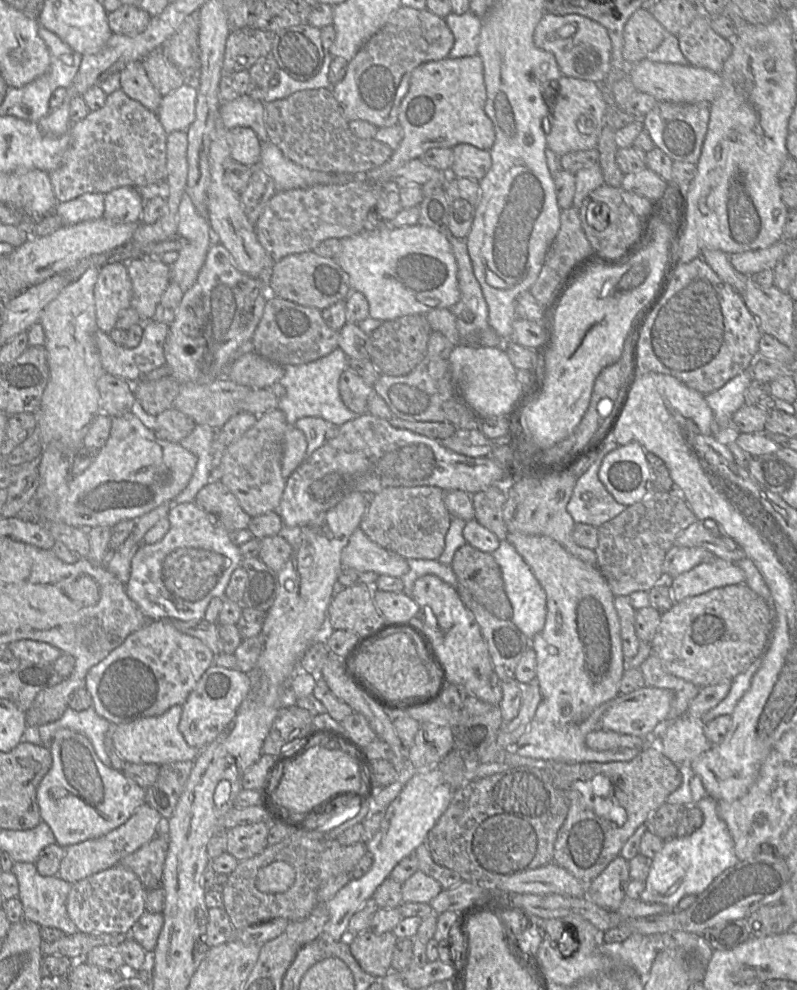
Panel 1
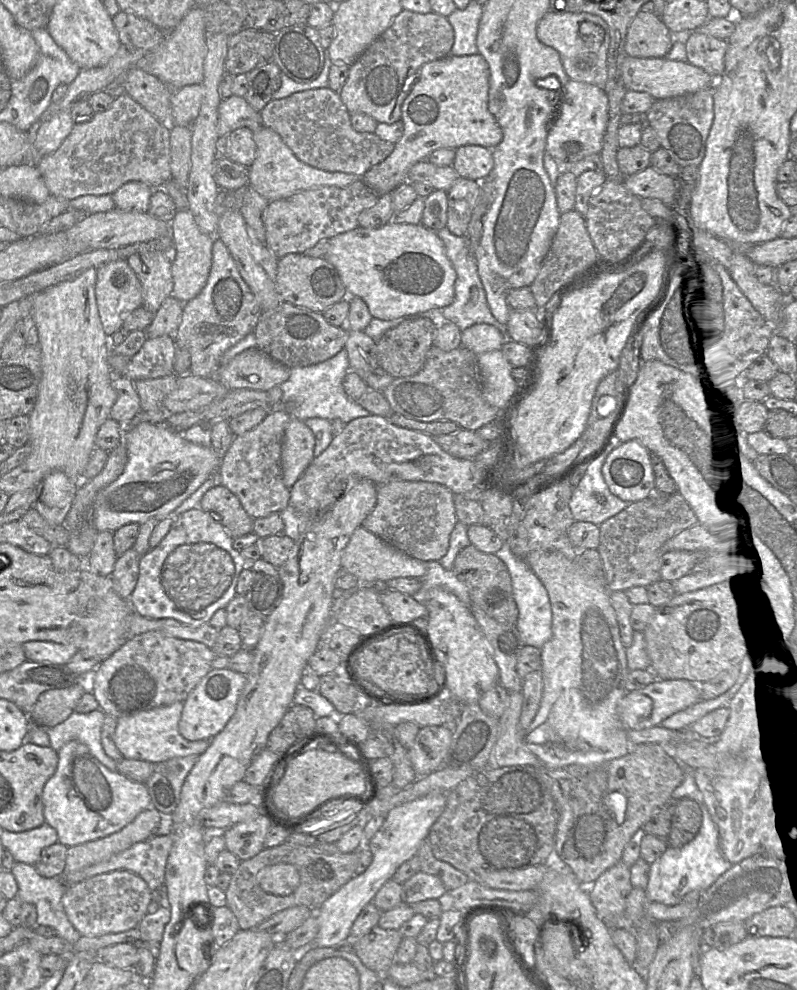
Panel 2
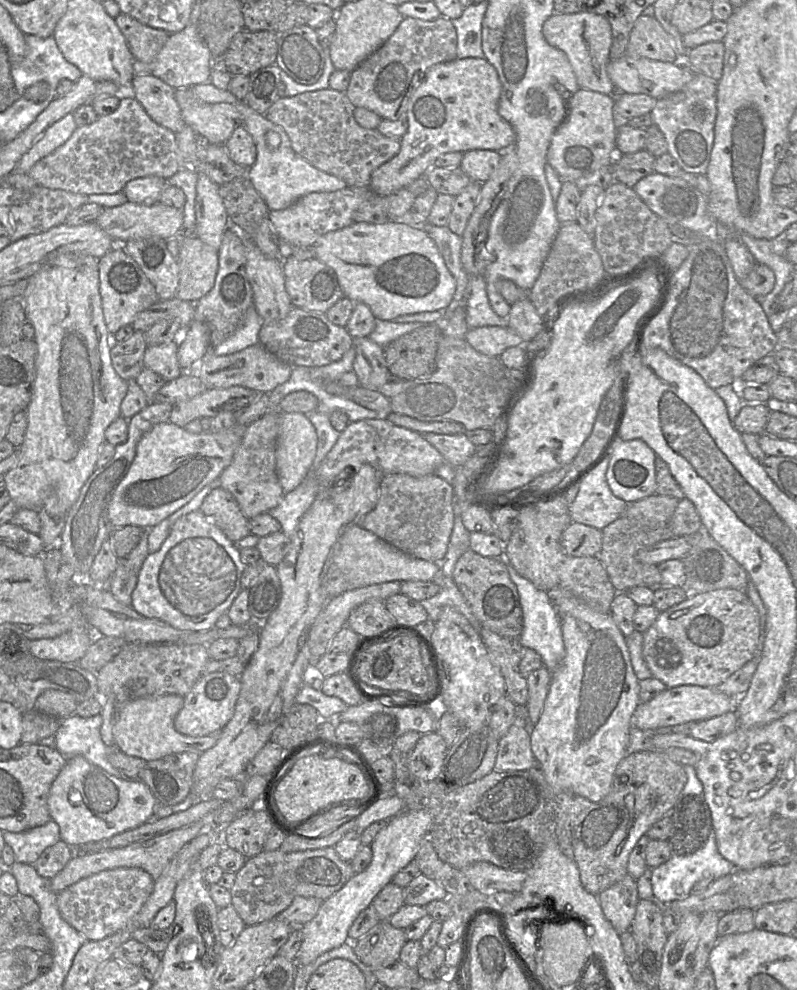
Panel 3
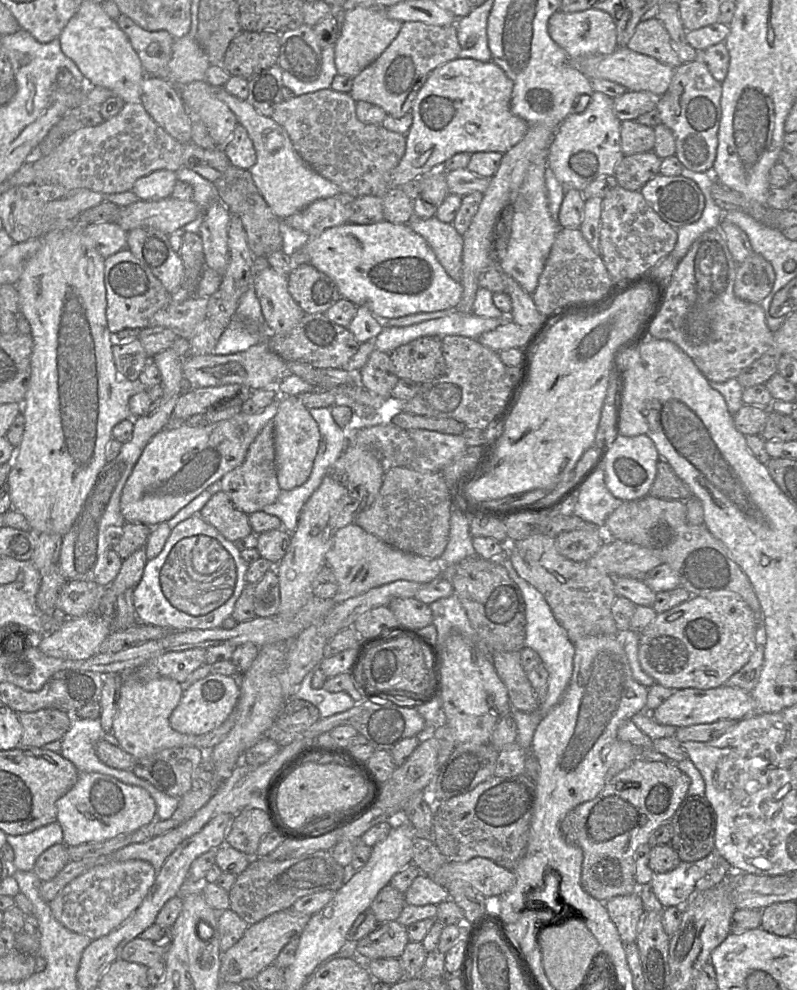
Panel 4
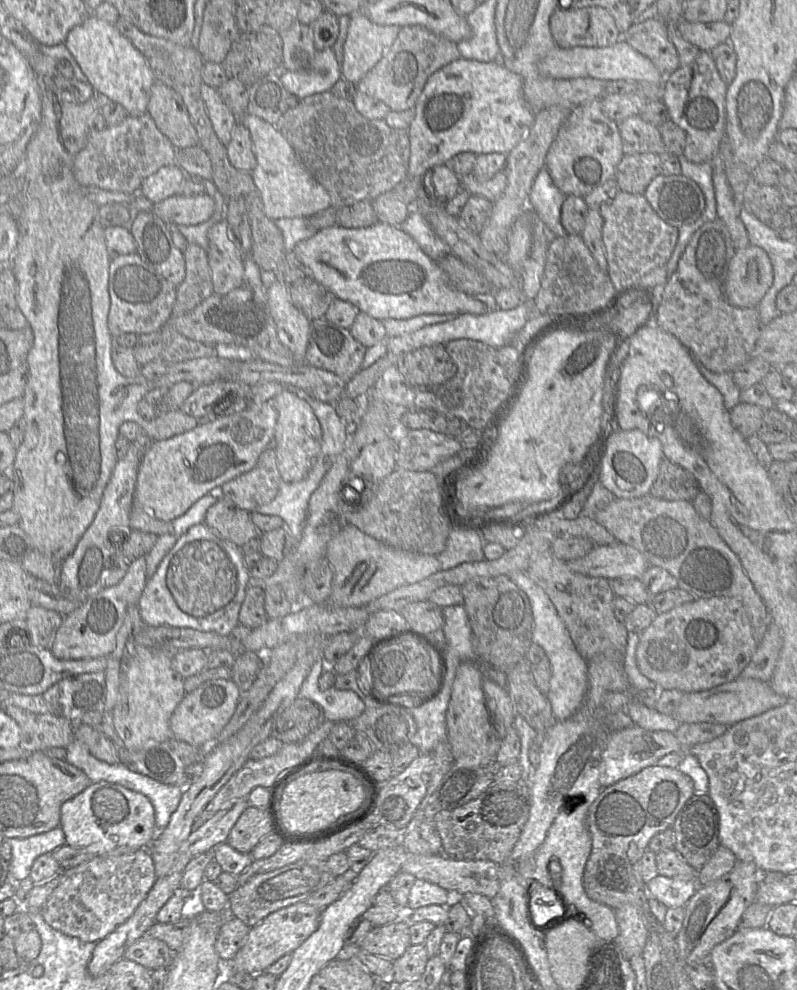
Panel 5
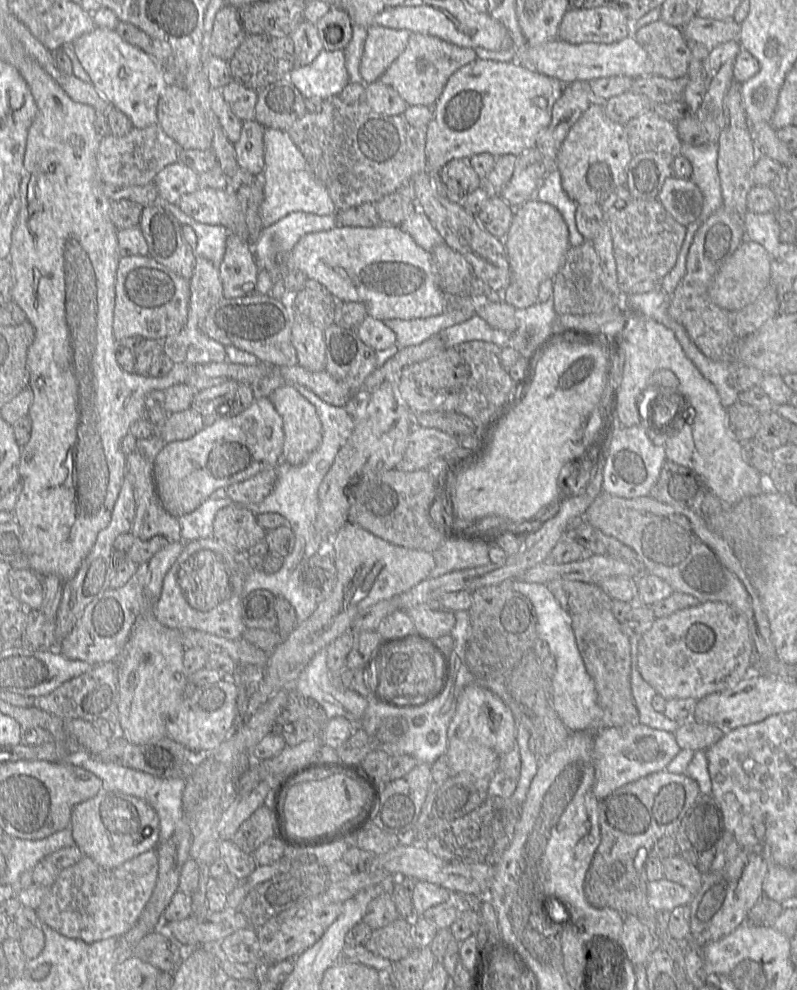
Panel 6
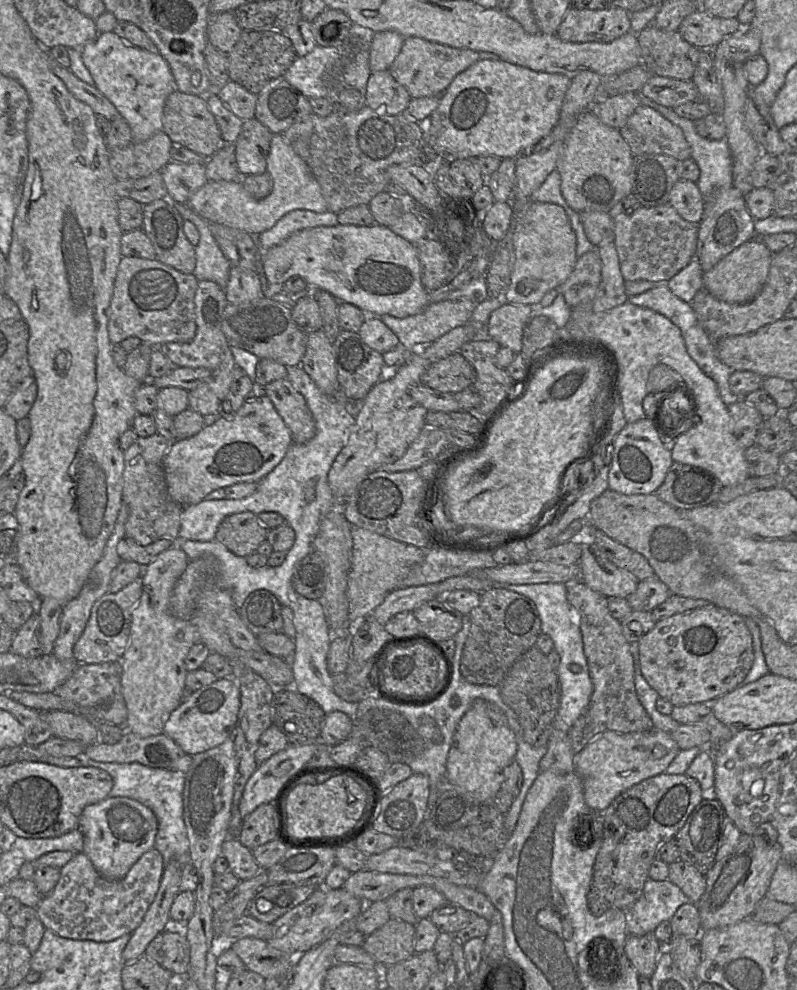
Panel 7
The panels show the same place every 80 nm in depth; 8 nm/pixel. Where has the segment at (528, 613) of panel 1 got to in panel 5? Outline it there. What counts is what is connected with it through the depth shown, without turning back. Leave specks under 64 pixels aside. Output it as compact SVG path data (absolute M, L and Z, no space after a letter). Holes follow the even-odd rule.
M515 571L508 577L527 595L533 613L532 644L540 646L550 662L551 676L546 697L557 721L572 717L582 706L588 690L587 661L579 654L563 621L546 592L525 572Z

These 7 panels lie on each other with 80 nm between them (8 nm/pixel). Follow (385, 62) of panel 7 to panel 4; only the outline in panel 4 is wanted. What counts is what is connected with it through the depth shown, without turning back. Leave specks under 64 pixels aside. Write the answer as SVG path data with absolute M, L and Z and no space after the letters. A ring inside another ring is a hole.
M356 7L343 11L341 32L334 44L338 74L354 78L374 62L398 35L403 22L390 19L384 8Z

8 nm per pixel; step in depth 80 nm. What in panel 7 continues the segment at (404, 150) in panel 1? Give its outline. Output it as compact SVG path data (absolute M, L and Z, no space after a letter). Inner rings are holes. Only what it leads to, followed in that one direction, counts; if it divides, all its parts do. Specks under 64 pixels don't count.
M479 59L459 73L440 95L438 107L425 124L425 150L438 158L437 164L485 156L517 158L557 125L571 80L504 60Z

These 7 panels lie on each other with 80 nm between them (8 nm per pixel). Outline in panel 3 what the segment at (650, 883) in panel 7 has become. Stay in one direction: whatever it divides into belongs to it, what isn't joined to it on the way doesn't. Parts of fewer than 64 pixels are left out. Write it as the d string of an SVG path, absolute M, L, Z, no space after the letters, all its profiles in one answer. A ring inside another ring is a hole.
M712 830L705 845L696 852L689 855L673 854L667 862L652 868L651 884L654 899L661 905L685 899L691 894L694 884L703 877L712 876L716 880L727 874L732 874L734 870L734 865L718 852L716 836Z

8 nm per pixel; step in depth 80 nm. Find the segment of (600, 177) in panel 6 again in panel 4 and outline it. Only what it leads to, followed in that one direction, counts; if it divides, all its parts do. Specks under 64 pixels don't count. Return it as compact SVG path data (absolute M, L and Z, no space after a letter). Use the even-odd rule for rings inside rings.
M592 92L590 98L577 105L558 126L548 148L547 165L565 189L582 191L601 175L613 175L615 166L624 156L621 149L620 121L613 111L613 98L600 92Z

